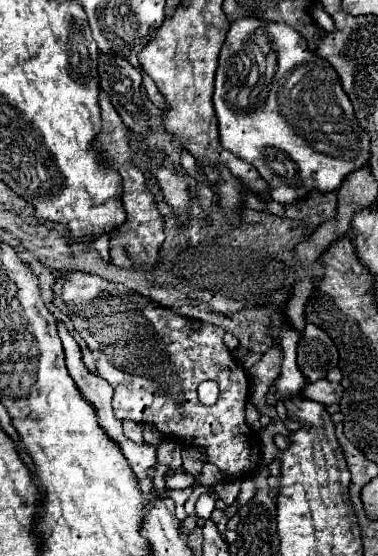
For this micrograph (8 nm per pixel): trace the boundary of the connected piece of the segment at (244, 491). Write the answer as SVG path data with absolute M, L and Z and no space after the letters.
M251 478L244 480L240 485L240 491L237 497L238 508L251 500L256 492L256 487Z

